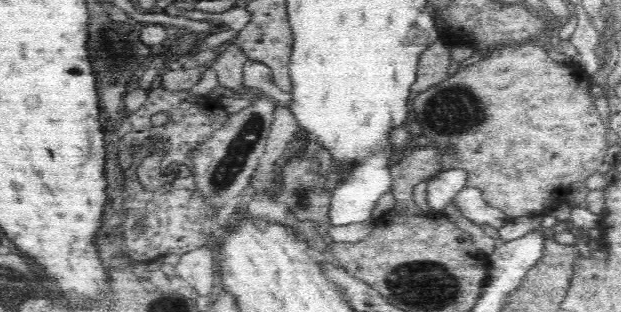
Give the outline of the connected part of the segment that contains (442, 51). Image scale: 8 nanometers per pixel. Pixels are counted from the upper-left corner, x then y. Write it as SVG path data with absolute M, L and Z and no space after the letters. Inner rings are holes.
M437 40L420 54L417 79L411 85L410 90L413 94L425 91L449 76L449 72L453 71L449 49L449 46Z

